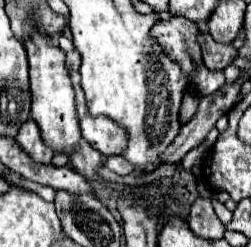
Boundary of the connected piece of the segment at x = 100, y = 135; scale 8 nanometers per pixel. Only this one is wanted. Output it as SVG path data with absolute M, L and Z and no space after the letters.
M71 72L71 80L77 94L77 112L83 138L105 156L121 154L121 150L125 150L125 130L121 130L121 126L117 126L117 122L113 122L111 118L91 116L79 84L79 72Z

